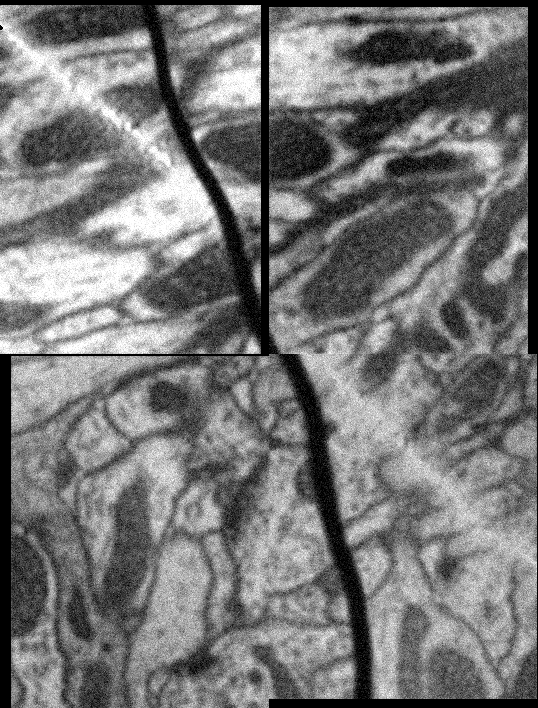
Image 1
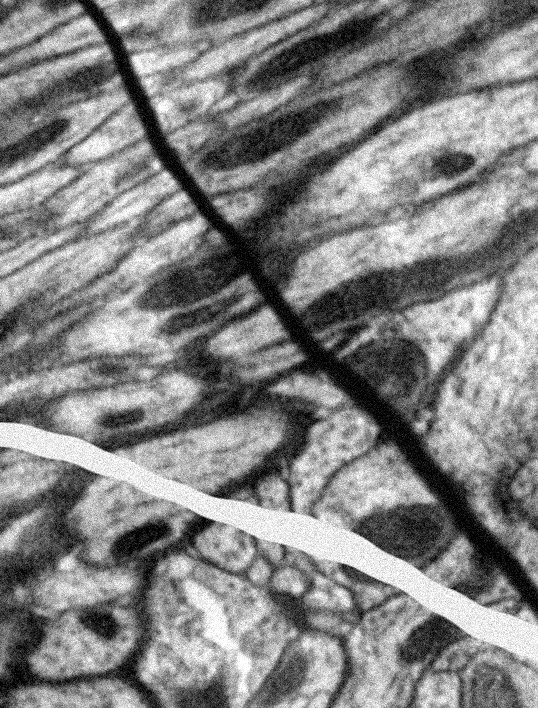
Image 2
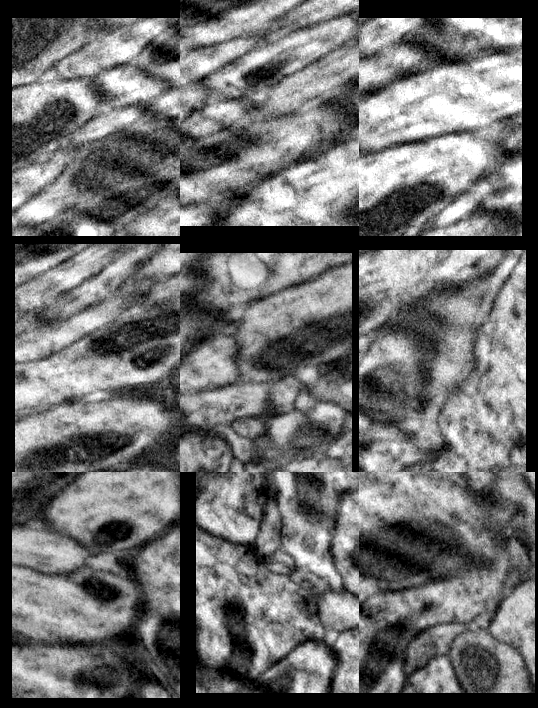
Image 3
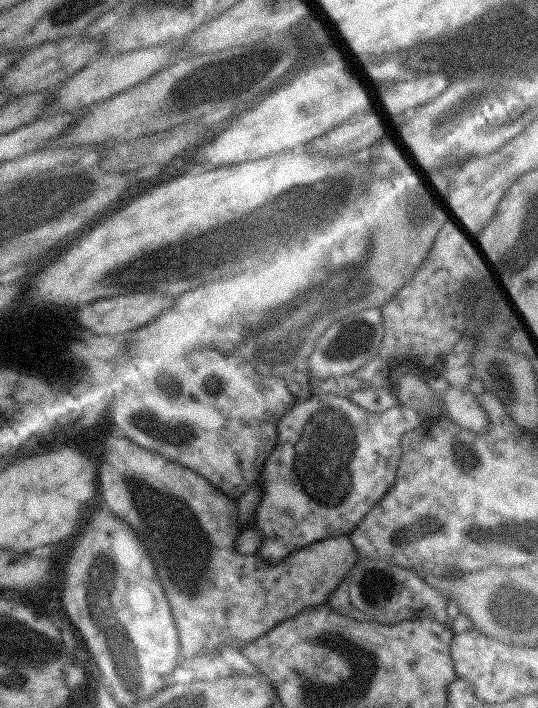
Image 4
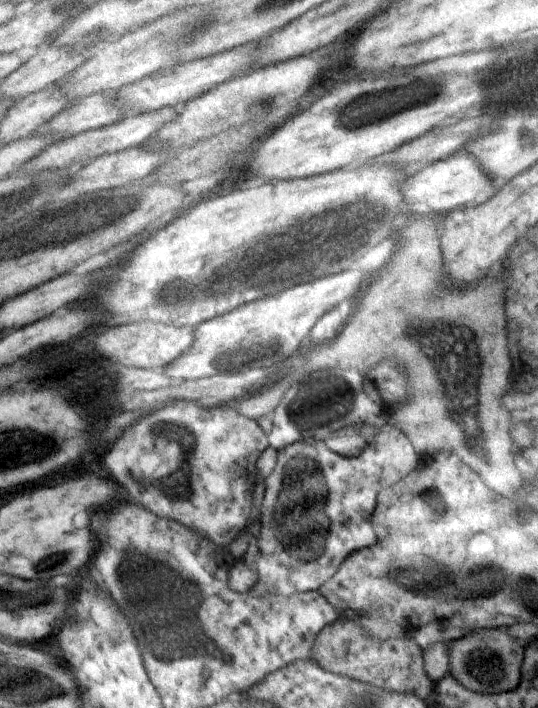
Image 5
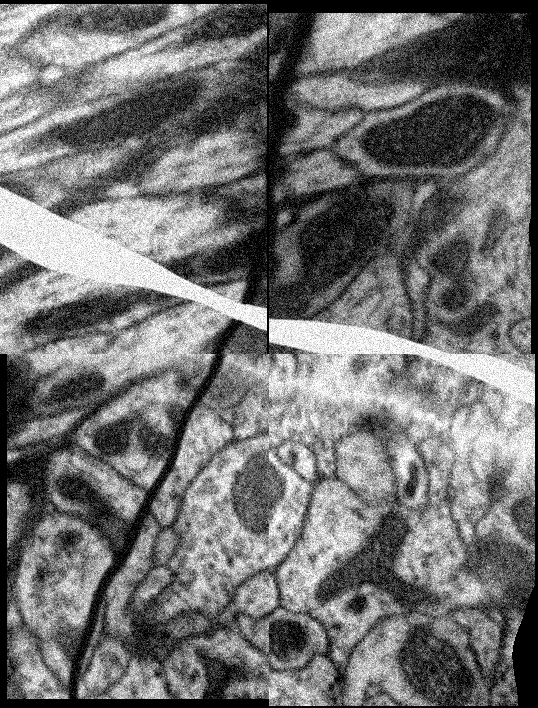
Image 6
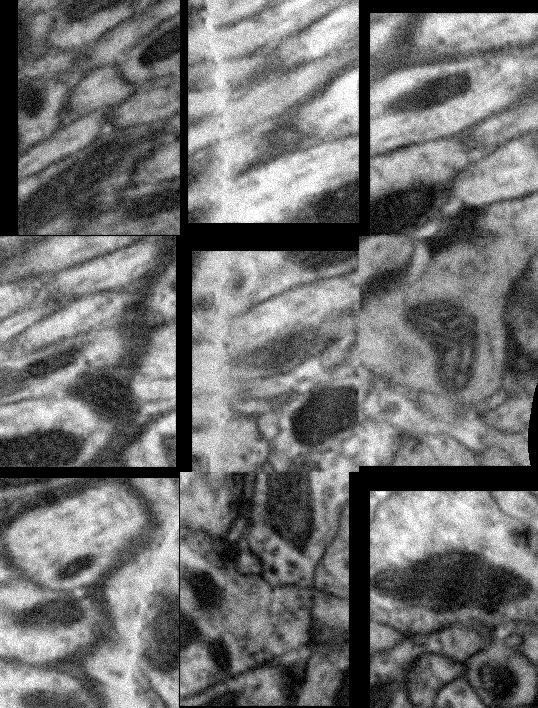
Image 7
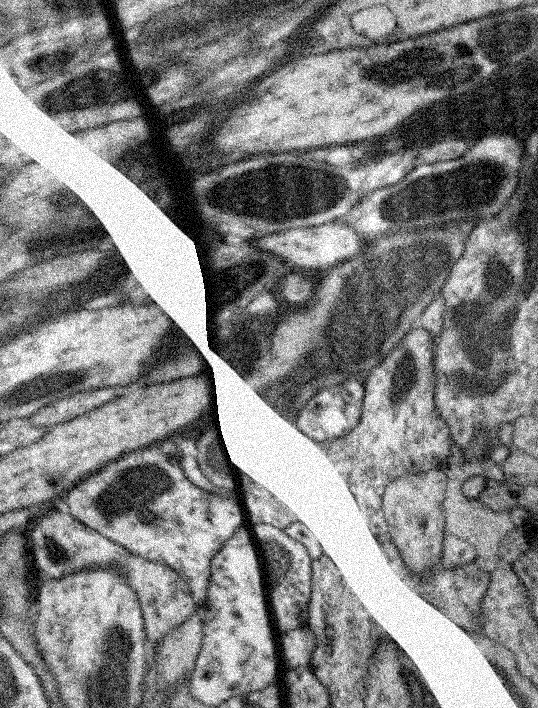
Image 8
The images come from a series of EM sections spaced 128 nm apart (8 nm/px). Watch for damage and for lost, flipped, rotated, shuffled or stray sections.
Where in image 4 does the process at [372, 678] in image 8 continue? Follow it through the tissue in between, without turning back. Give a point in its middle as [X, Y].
[516, 606]

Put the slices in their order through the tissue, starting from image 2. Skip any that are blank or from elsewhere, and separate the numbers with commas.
2, 3, 7, 5, 4, 6, 8, 1

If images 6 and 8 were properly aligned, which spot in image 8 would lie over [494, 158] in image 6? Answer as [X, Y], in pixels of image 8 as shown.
[531, 208]

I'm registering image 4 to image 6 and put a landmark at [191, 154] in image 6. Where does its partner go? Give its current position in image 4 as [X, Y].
[211, 144]

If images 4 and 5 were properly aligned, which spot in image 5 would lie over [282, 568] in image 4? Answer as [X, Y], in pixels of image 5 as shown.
[257, 615]

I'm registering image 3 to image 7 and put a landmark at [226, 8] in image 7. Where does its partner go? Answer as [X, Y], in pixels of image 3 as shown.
[220, 21]

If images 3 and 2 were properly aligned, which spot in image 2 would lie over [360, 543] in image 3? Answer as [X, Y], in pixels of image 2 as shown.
[390, 529]

